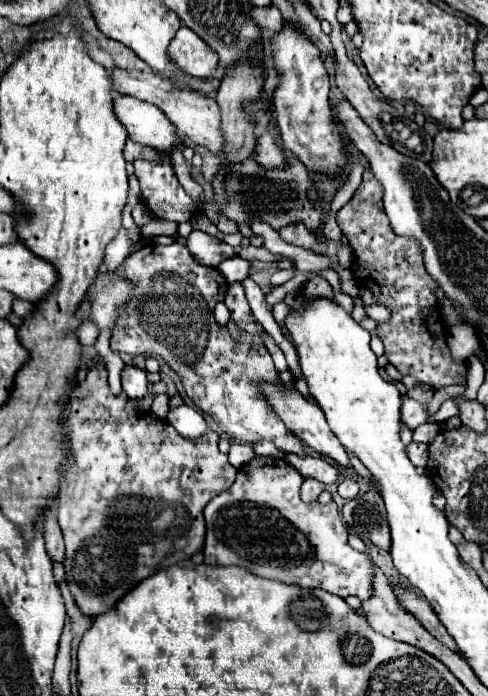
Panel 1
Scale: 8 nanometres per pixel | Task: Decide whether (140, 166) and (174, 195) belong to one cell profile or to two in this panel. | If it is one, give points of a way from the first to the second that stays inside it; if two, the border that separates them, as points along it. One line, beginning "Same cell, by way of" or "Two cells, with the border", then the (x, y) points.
Same cell, by way of (152, 181)

